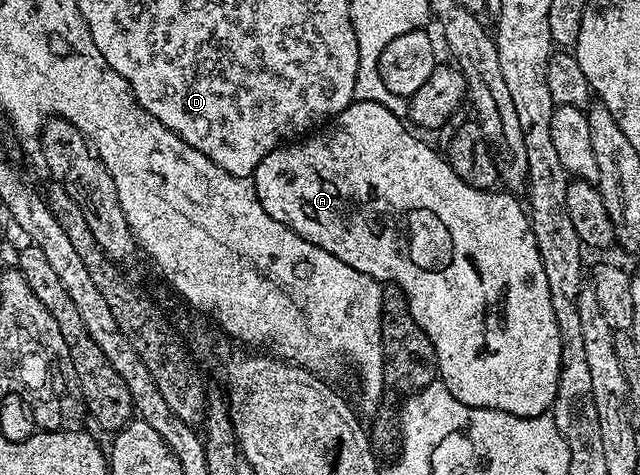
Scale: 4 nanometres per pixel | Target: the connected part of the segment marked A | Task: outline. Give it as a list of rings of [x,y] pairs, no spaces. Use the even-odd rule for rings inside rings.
[[[354,101],[346,106],[330,124],[316,129],[310,136],[290,144],[279,146],[261,164],[257,164],[253,175],[255,195],[281,224],[285,224],[295,234],[300,234],[314,246],[320,246],[325,252],[337,256],[349,268],[357,268],[365,276],[375,279],[380,284],[394,284],[405,292],[409,312],[413,312],[413,320],[421,324],[425,336],[435,349],[439,378],[442,385],[453,392],[457,400],[466,406],[476,406],[477,409],[495,409],[511,413],[517,417],[536,418],[548,413],[554,407],[557,396],[557,380],[561,372],[561,332],[557,328],[557,316],[553,316],[553,300],[549,300],[549,283],[545,281],[545,267],[541,265],[541,252],[537,248],[537,240],[533,236],[531,219],[524,203],[518,202],[516,195],[511,192],[498,194],[498,189],[482,190],[473,188],[453,172],[446,157],[439,154],[427,142],[422,142],[415,134],[407,131],[408,123],[397,117],[389,108],[372,102]]]

